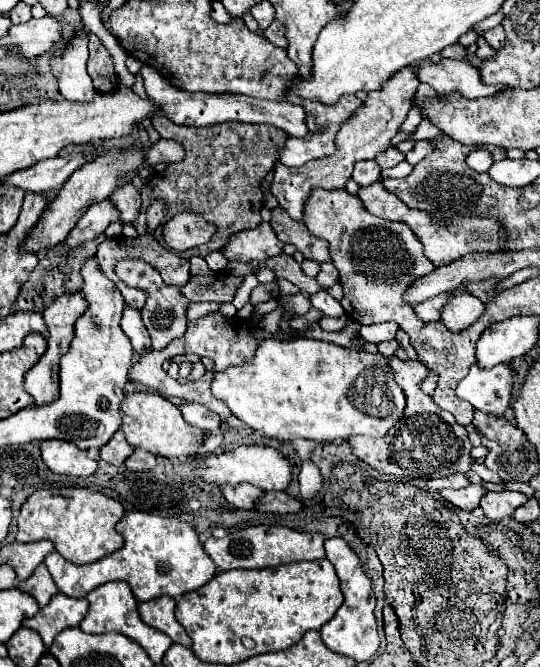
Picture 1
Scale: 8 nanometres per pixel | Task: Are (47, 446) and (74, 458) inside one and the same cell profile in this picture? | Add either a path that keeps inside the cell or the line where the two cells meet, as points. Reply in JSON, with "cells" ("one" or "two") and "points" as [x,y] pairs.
{"cells":"one","points":[[61,454]]}

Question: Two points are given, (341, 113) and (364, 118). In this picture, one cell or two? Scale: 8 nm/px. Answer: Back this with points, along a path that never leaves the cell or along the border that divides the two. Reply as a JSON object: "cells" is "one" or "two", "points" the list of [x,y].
{"cells":"two","points":[[314,161],[315,159],[321,159],[321,157],[330,157],[335,153],[335,139],[338,132],[351,119],[355,111],[363,107],[364,103]]}

